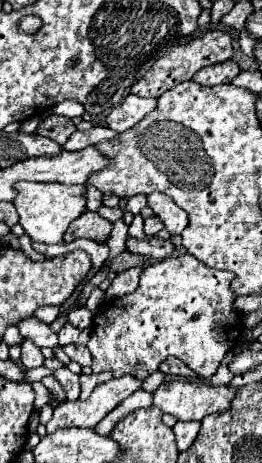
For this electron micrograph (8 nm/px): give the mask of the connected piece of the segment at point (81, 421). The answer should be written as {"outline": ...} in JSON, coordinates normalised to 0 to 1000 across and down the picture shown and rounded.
{"outline":[[[466,810],[374,832],[328,866],[244,866],[206,879],[206,896],[176,918],[183,935],[229,922],[344,922],[359,927],[435,879],[450,879],[489,853],[542,836],[542,819]]]}

